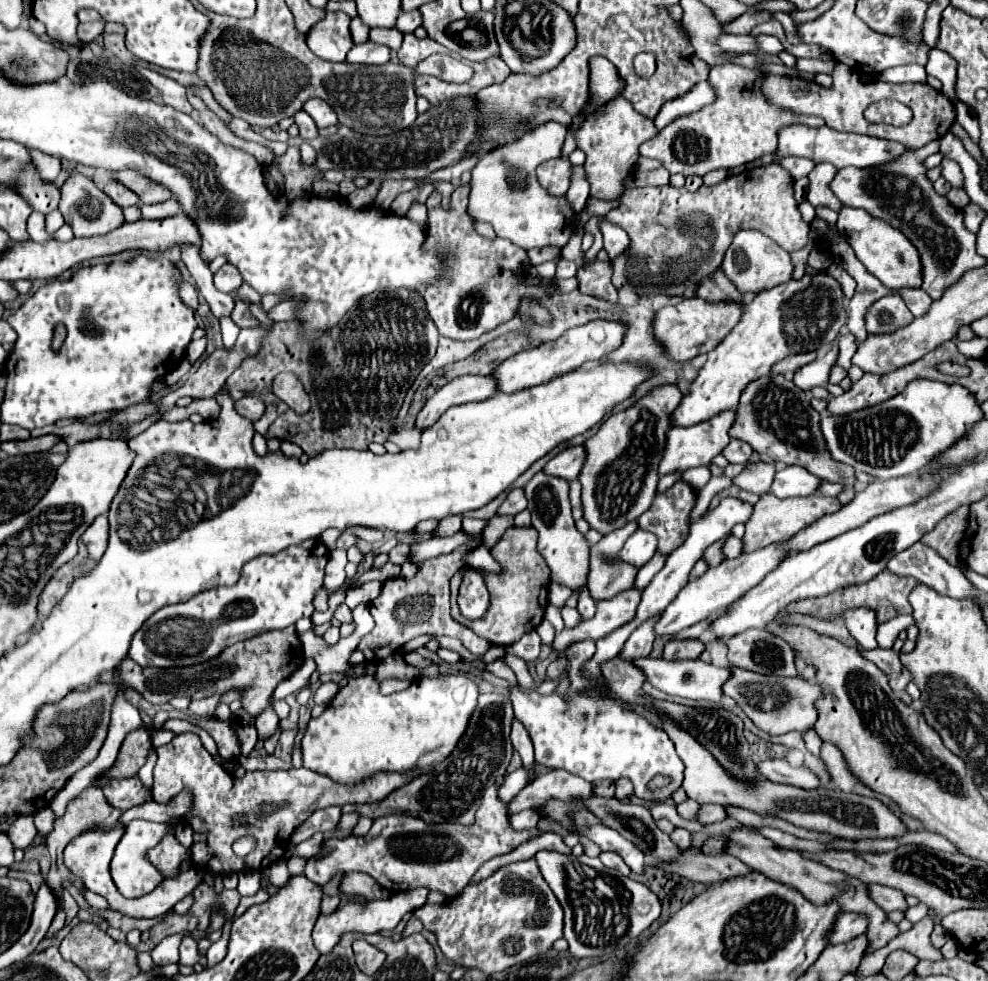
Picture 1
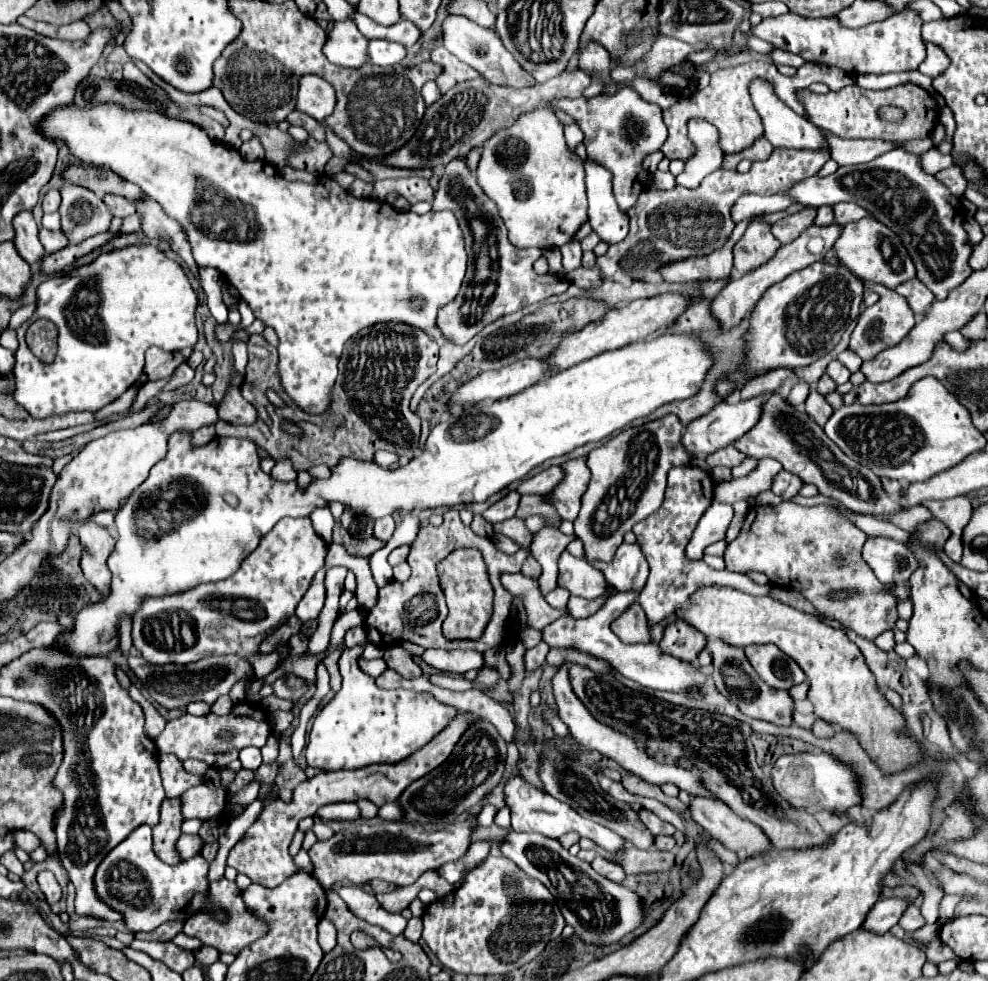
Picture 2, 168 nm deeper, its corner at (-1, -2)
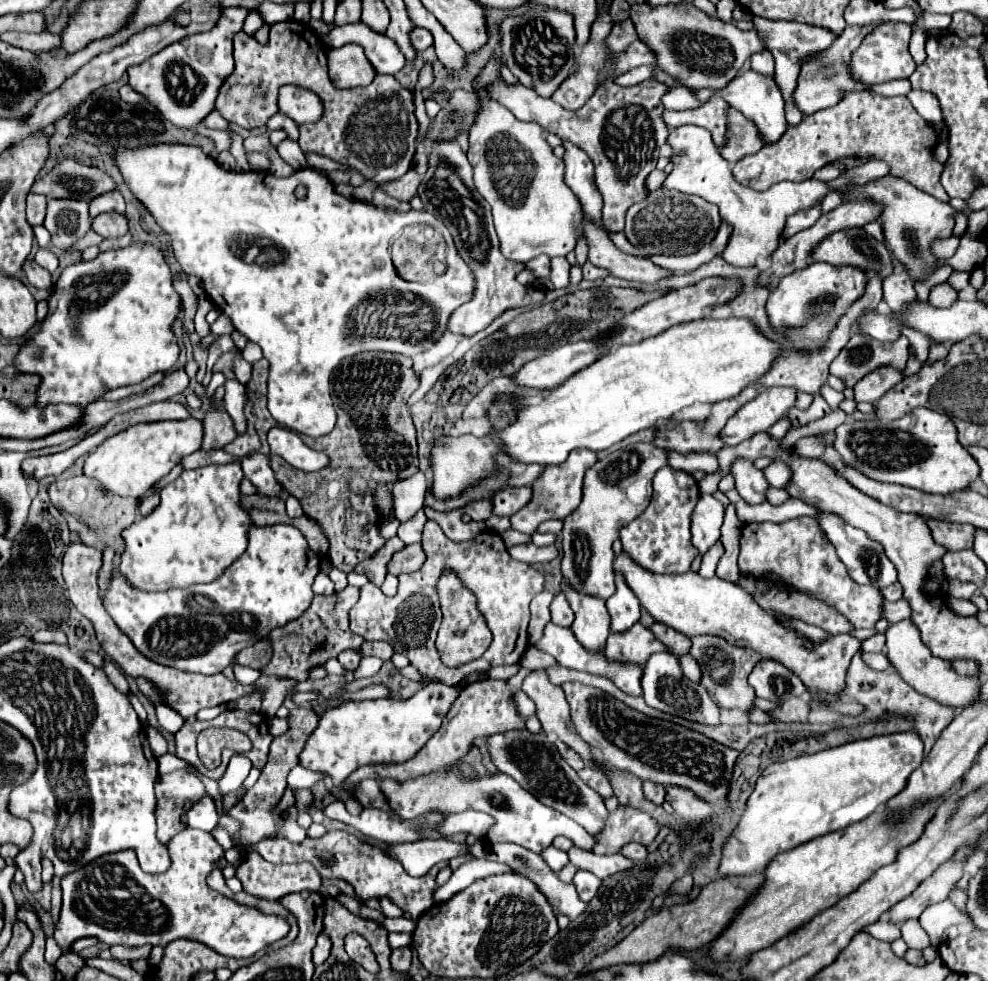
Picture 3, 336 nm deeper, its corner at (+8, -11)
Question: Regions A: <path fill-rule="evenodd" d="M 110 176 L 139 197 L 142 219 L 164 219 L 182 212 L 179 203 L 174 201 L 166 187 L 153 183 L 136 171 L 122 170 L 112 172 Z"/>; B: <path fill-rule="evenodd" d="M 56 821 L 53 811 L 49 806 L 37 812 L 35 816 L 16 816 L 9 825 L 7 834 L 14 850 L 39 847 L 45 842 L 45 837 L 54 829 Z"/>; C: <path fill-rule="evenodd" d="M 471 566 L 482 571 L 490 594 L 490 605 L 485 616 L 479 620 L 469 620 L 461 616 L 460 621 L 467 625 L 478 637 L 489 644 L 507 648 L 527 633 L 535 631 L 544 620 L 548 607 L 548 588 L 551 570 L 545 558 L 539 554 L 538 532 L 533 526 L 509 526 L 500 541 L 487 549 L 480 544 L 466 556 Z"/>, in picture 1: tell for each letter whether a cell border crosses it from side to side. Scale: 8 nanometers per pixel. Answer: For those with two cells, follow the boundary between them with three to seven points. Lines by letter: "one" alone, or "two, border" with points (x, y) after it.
A: two, border (172, 198), (150, 204), (140, 204)
B: two, border (34, 816), (35, 833), (30, 842), (30, 847)
C: two, border (490, 549), (490, 554), (499, 564), (501, 570), (498, 573), (482, 571)

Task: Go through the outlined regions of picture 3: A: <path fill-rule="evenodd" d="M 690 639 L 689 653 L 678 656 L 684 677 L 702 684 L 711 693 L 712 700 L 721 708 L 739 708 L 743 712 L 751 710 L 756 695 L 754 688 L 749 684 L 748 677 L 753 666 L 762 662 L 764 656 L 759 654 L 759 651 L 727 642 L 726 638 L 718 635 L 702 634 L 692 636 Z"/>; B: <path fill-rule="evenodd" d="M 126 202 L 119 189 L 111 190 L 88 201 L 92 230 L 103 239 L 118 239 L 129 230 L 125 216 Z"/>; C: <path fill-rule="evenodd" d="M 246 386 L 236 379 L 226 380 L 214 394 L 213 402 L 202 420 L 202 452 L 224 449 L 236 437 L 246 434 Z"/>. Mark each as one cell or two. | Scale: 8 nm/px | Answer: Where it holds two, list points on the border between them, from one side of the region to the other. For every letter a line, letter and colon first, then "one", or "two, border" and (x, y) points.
A: two, border (688, 654), (698, 663), (701, 672), (700, 682)
B: two, border (123, 213), (119, 211), (102, 212), (91, 220)
C: two, border (224, 386), (223, 407), (230, 418), (232, 428), (237, 436)

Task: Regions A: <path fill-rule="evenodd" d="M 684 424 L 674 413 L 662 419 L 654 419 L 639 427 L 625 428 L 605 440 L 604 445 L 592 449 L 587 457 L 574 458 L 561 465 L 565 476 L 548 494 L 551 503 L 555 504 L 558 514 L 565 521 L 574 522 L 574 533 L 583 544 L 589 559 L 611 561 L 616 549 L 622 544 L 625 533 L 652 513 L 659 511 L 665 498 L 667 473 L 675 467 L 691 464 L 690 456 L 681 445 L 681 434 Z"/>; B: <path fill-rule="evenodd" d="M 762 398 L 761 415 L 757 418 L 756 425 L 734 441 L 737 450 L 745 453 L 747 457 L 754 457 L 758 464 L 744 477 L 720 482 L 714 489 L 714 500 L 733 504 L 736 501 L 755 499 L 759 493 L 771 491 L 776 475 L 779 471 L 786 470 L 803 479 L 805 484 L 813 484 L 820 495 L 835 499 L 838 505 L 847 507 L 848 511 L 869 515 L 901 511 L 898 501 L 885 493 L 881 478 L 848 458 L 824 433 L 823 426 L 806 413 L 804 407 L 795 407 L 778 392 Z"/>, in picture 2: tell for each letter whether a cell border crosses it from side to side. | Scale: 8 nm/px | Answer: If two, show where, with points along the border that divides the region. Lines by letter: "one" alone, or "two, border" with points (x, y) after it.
A: two, border (585, 457), (585, 465), (590, 474), (589, 481), (581, 495), (580, 507), (574, 522)
B: two, border (758, 460), (771, 457), (777, 460), (783, 469)

